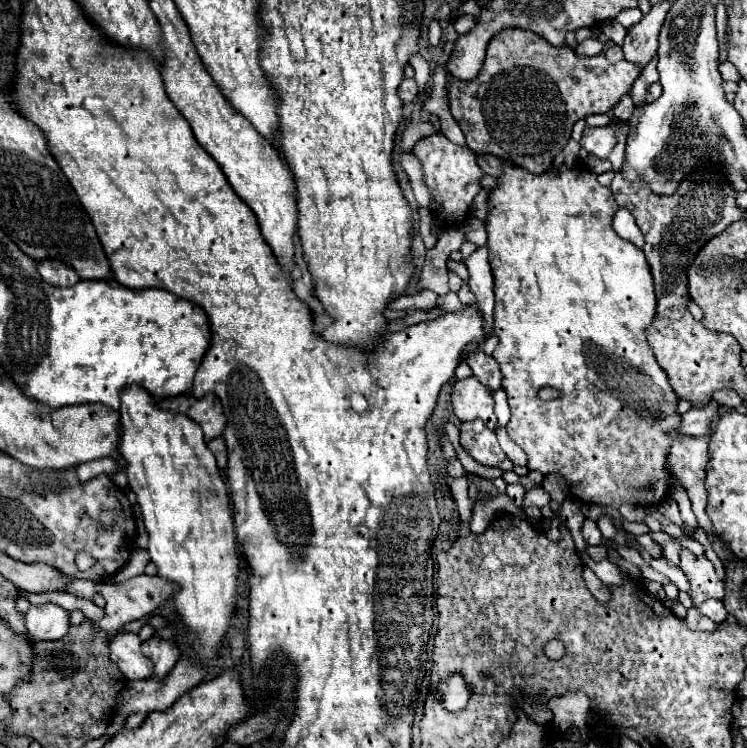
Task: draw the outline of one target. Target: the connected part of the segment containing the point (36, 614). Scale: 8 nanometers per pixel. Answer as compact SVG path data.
M44 603L44 605L30 605L30 609L24 613L28 635L38 641L56 641L68 633L68 611L64 611L56 603Z

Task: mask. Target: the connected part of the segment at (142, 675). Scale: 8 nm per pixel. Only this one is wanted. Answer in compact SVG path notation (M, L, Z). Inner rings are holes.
M120 631L110 643L110 659L120 667L126 679L148 679L152 675L152 663L140 651L140 639L136 633Z

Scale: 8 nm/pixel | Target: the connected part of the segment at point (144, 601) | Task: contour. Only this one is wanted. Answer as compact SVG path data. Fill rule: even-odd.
M138 575L138 577L124 581L124 583L94 583L94 581L86 581L86 579L70 579L68 581L68 593L76 595L76 597L92 599L96 593L100 593L106 599L104 617L100 621L96 621L94 627L98 631L108 633L108 635L114 631L120 631L130 621L150 615L156 607L160 607L172 595L172 591L176 591L176 587L172 583L168 583L162 577L148 577L148 575Z

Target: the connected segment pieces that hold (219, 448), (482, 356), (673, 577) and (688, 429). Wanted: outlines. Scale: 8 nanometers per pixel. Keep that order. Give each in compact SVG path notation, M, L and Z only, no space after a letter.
M216 437L214 441L210 441L210 443L208 443L208 447L210 447L210 451L214 453L214 457L216 457L216 461L218 461L218 467L220 467L220 469L224 469L224 467L226 467L226 463L228 463L224 439L222 439L222 437Z
M474 351L466 357L466 361L482 385L486 385L492 391L500 387L502 373L500 373L500 367L492 355L486 355L484 351Z
M652 560L650 566L665 575L671 582L673 582L680 591L689 593L689 582L684 573L676 567L670 566L665 561Z
M710 401L704 407L692 407L688 413L682 415L682 427L686 435L694 435L694 437L702 437L702 435L710 435L710 431L716 427L718 421L718 409L722 407L722 403L718 401Z

